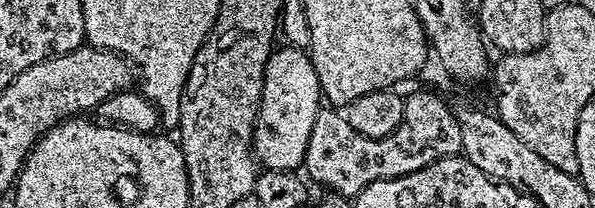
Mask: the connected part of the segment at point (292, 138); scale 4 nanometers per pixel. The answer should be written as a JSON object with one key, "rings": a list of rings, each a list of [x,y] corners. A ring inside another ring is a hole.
{"rings":[[[287,44],[275,48],[266,64],[262,101],[258,104],[258,126],[254,130],[254,155],[257,164],[268,169],[297,170],[306,160],[308,135],[312,135],[312,123],[316,123],[316,115],[323,101],[322,88],[316,79],[316,67],[310,62],[309,52]]]}

